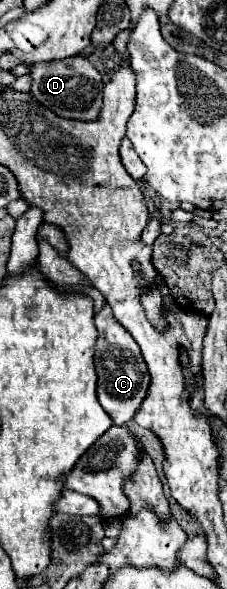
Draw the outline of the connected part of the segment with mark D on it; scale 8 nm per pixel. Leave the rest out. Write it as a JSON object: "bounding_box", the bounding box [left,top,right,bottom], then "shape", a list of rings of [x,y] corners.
{"bounding_box":[31,55,103,121],"shape":[[[75,55],[63,61],[33,63],[31,75],[33,75],[31,95],[39,103],[55,111],[59,117],[81,119],[81,121],[95,121],[99,117],[101,99],[103,99],[103,81],[101,81],[101,73],[85,57]]]}

